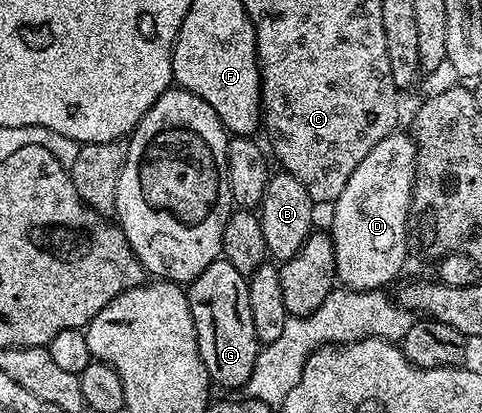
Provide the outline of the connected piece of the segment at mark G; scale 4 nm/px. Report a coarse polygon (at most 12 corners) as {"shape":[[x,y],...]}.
{"shape":[[218,258],[187,289],[210,380],[244,388],[260,342],[248,278]]}

